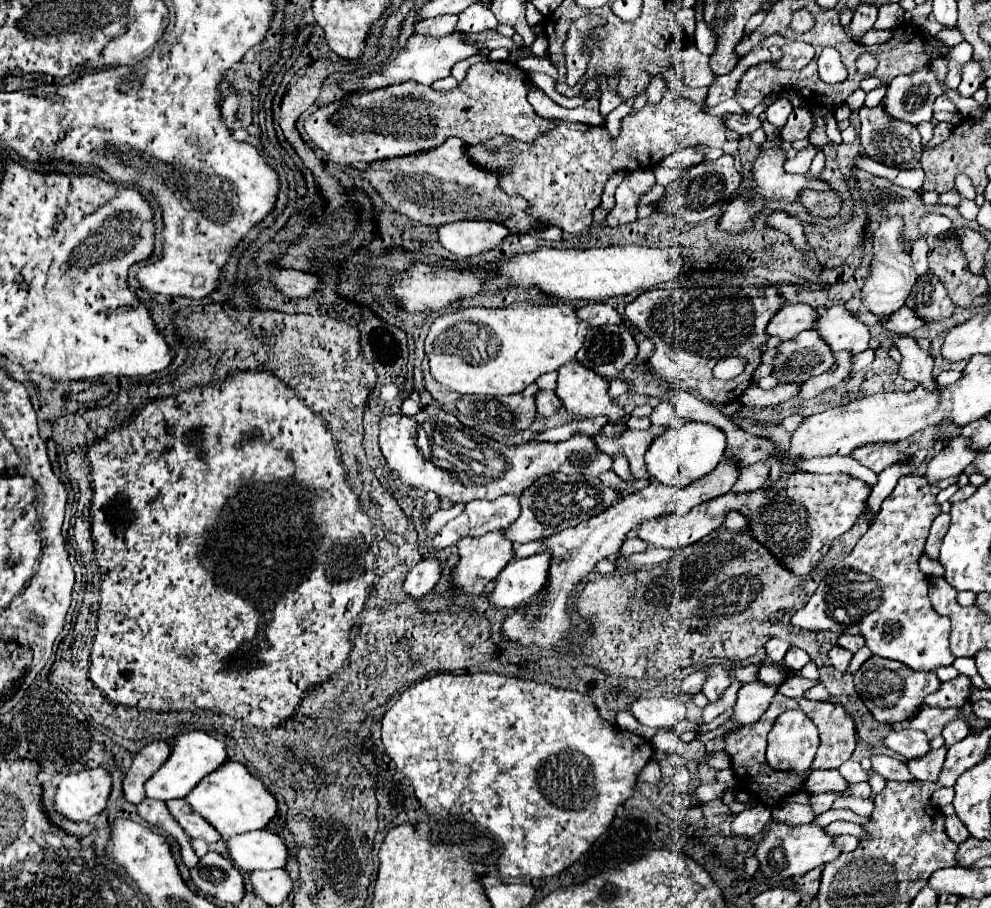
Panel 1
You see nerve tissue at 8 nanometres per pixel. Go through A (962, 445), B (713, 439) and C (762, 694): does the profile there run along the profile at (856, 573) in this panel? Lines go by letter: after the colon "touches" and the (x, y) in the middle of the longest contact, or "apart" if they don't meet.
A: touches (939, 482)
B: apart
C: apart

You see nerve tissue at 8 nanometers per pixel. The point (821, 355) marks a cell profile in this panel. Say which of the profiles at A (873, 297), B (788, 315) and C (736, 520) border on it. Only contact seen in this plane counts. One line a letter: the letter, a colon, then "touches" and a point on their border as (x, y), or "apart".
A: apart
B: touches (797, 334)
C: apart

